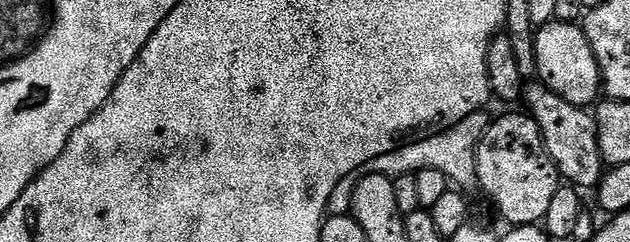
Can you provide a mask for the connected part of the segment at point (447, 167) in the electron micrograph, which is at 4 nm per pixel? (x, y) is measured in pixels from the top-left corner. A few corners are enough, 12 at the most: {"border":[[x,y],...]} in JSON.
{"border":[[489,115],[380,158],[380,174],[434,168],[475,191],[476,149]]}

